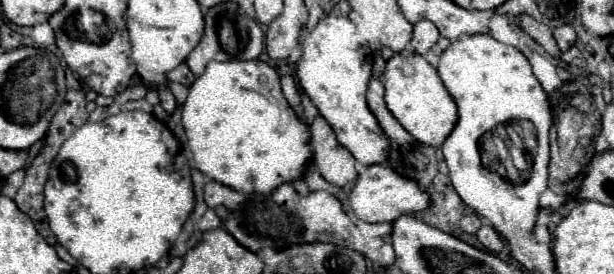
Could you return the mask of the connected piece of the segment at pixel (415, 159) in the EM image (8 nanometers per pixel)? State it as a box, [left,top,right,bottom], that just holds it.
[366,78,438,186]

